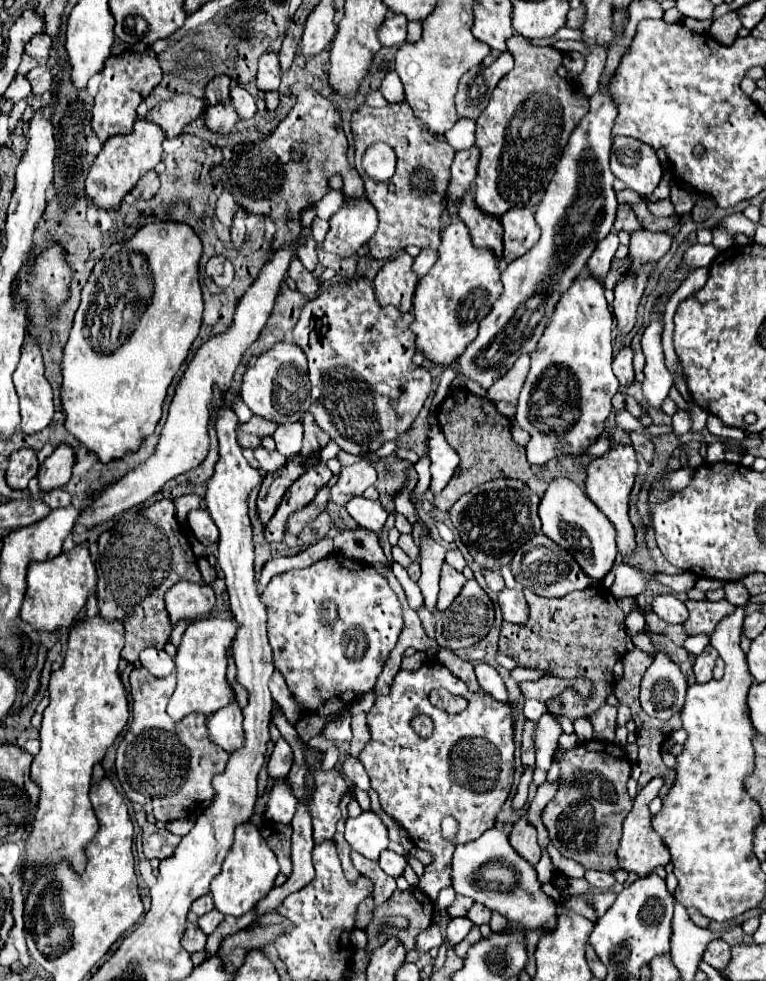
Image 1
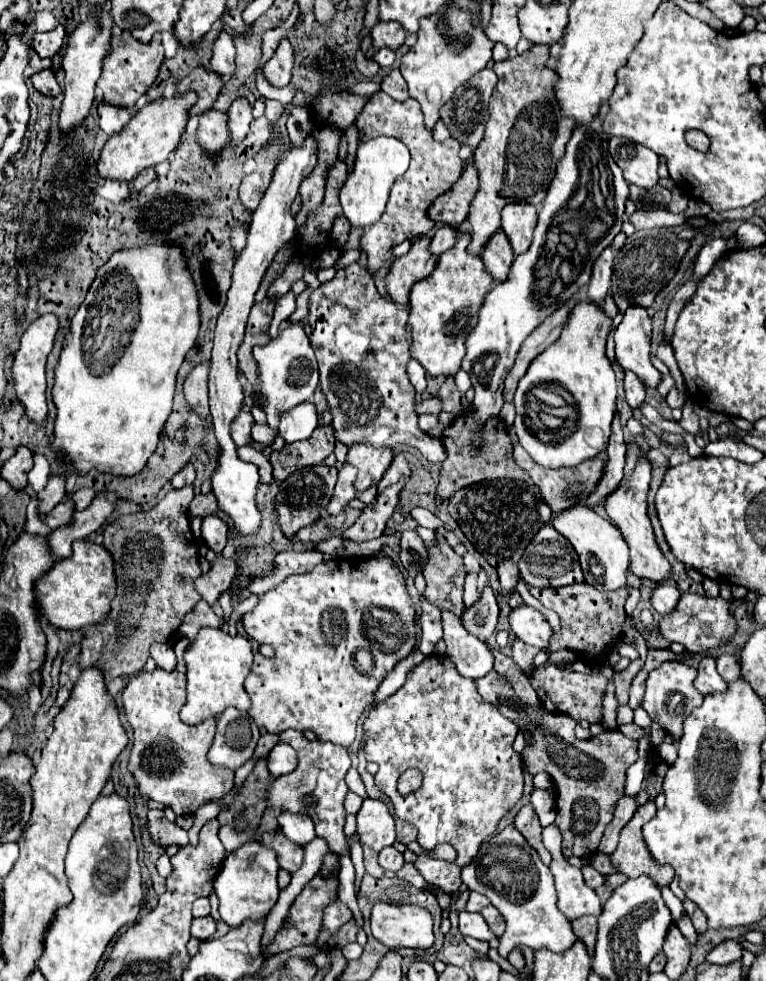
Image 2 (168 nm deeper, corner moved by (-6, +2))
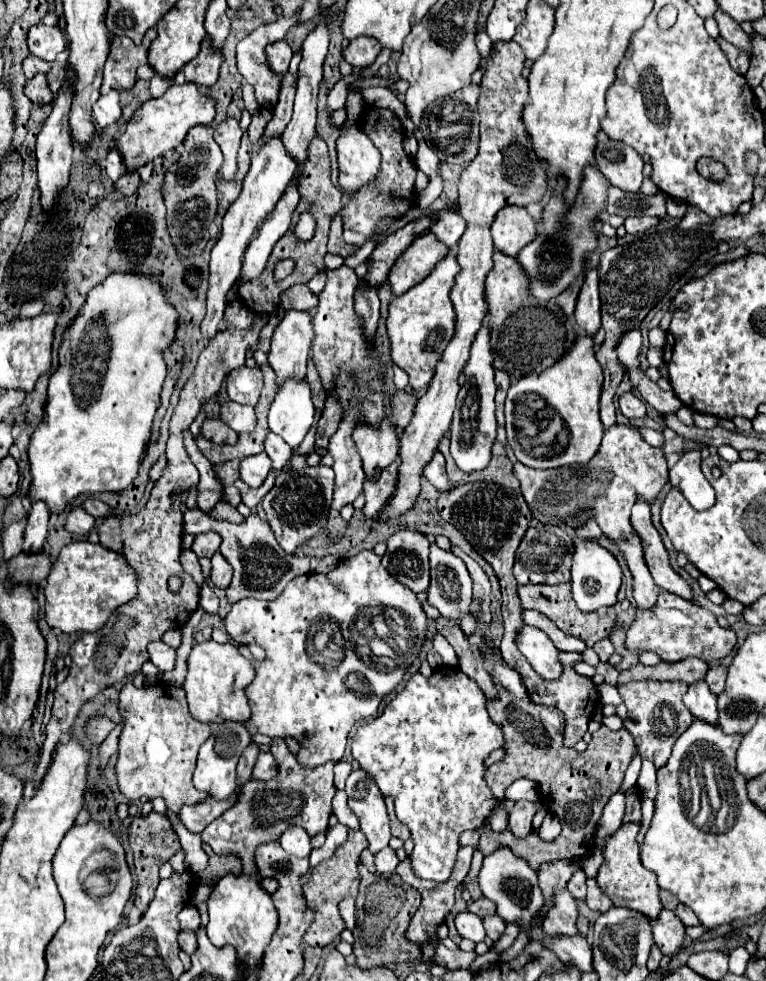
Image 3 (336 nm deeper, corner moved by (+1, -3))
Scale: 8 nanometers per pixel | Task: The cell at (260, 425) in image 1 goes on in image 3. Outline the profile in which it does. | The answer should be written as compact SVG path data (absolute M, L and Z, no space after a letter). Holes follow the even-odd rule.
M204 420L202 436L212 440L214 444L236 444L238 434L232 432L222 420Z

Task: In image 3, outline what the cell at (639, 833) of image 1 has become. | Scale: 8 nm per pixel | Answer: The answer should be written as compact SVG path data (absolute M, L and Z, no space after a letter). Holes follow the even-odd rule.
M628 822L628 824L622 824L622 828L614 836L608 838L606 848L604 848L604 862L600 866L596 880L598 880L598 886L602 888L602 892L608 894L614 904L642 912L648 918L656 918L660 914L660 908L664 908L664 906L658 896L660 888L656 884L656 876L652 876L652 872L648 872L640 864L638 840L636 840L640 828L642 828L642 822Z

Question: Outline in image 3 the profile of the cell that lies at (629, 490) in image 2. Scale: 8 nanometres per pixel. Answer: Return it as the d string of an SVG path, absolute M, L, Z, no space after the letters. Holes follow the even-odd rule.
M642 498L636 500L636 504L632 508L630 522L632 522L632 528L636 528L634 534L642 540L646 566L648 566L654 582L672 594L678 594L686 600L692 600L690 586L670 566L668 552L662 544L662 538L650 520L650 506L646 500L642 500Z

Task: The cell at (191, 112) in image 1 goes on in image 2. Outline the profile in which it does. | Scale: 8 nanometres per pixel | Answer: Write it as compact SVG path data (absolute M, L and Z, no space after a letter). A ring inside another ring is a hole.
M195 67L191 75L187 75L179 87L177 87L177 93L187 93L187 91L195 91L199 101L197 105L191 109L191 115L199 115L203 113L205 109L211 109L211 105L215 103L219 91L223 87L223 81L221 77L215 73L215 71L209 71L205 67Z

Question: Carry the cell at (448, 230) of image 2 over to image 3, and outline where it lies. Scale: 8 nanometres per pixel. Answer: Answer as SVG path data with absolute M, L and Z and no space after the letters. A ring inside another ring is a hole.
M438 210L434 212L434 224L432 224L432 232L436 234L436 238L440 242L444 242L448 248L454 248L460 240L460 236L464 234L464 220L458 216L458 212L452 210Z

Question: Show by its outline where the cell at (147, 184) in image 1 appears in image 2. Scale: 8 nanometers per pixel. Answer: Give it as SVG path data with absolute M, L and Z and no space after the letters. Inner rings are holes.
M145 169L145 171L141 171L141 173L131 181L131 187L133 187L135 191L141 191L141 189L147 187L151 181L155 181L155 169Z

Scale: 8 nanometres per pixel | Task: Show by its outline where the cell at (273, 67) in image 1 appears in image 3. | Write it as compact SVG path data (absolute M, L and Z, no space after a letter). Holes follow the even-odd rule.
M278 40L266 48L266 58L268 58L268 66L274 74L284 74L292 60L292 50L284 40Z

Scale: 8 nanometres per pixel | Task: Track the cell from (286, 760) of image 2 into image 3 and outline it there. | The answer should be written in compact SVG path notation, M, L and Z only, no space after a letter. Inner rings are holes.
M260 752L254 772L252 772L256 780L272 780L278 776L278 762L274 760L274 756L270 752Z

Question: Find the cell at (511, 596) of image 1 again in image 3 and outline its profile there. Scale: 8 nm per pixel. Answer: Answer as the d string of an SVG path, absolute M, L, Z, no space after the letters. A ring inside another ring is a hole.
M524 624L516 632L516 646L544 680L554 680L562 674L562 664L558 660L558 648L540 628Z

